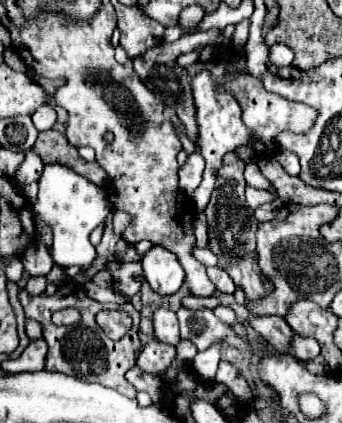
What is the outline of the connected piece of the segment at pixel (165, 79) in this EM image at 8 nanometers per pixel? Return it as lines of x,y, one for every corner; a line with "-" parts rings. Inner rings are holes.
211,29
211,31
199,31
199,33
191,33
175,43
161,43
161,47
153,47
153,51
147,51
145,55
141,57
135,57
133,59
133,67
139,75
139,79
149,87
153,89
153,93
157,97
163,99
163,103
171,109
175,109
175,113
179,115
179,121
183,123
185,127
185,133
187,137
197,143
197,119
195,119
195,113
197,113
197,107
193,103
193,91
191,91
191,85
189,85
189,75
187,75
187,69
177,65
177,57
183,55
183,53
189,53
197,47
205,47
207,43
213,43
217,39
219,31
217,29

